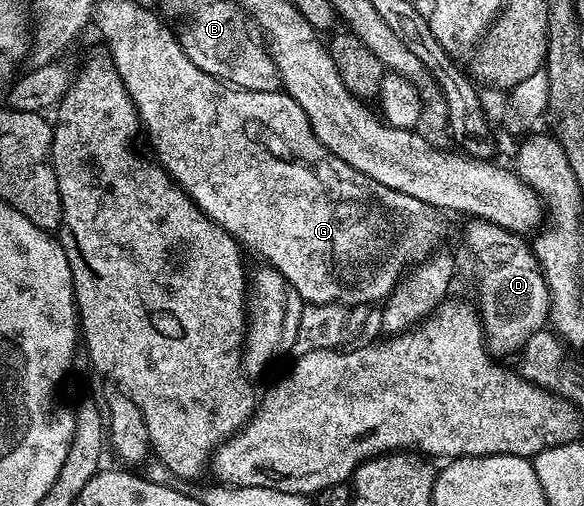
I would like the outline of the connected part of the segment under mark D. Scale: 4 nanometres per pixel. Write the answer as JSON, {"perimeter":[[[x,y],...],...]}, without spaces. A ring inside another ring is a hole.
{"perimeter":[[[472,219],[468,222],[468,230],[464,237],[468,240],[468,249],[476,260],[476,277],[480,280],[480,328],[484,330],[484,344],[489,353],[516,353],[543,325],[547,326],[552,311],[552,292],[548,289],[548,280],[536,258],[533,246],[528,245],[519,233],[511,233],[509,229],[495,225],[490,221]]]}

